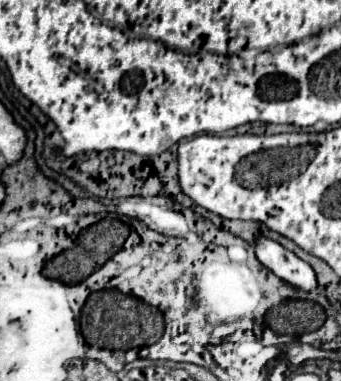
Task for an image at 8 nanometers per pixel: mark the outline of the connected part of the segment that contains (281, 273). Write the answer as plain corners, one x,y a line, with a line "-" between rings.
258,238
256,240
256,258
262,266
266,266
270,272
274,272
280,280
302,288
302,290
316,290
318,282
314,276
314,270
300,260
292,250
284,248
272,238

